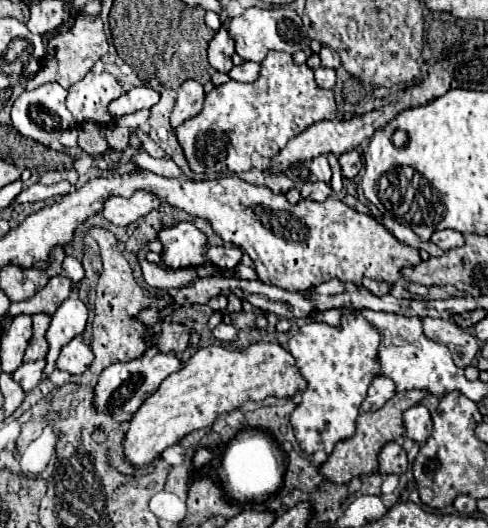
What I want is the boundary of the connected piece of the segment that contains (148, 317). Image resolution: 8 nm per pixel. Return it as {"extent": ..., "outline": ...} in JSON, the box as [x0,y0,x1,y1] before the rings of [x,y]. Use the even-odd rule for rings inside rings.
{"extent":[137,307,163,327],"outline":[[[149,307],[149,309],[143,309],[139,315],[137,315],[137,321],[141,321],[143,325],[147,325],[147,327],[155,327],[157,323],[159,323],[159,317],[161,317],[163,313],[159,311],[159,309],[155,309],[155,307]]]}

